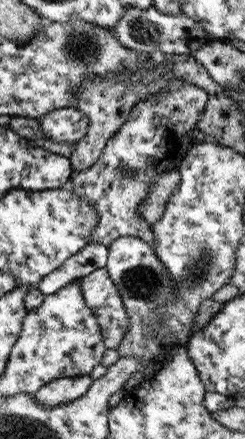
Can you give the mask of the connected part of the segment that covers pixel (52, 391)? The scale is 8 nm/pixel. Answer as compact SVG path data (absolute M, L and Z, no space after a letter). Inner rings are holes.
M89 375L60 378L43 385L35 391L36 403L42 407L58 407L82 397L92 385L94 379Z

